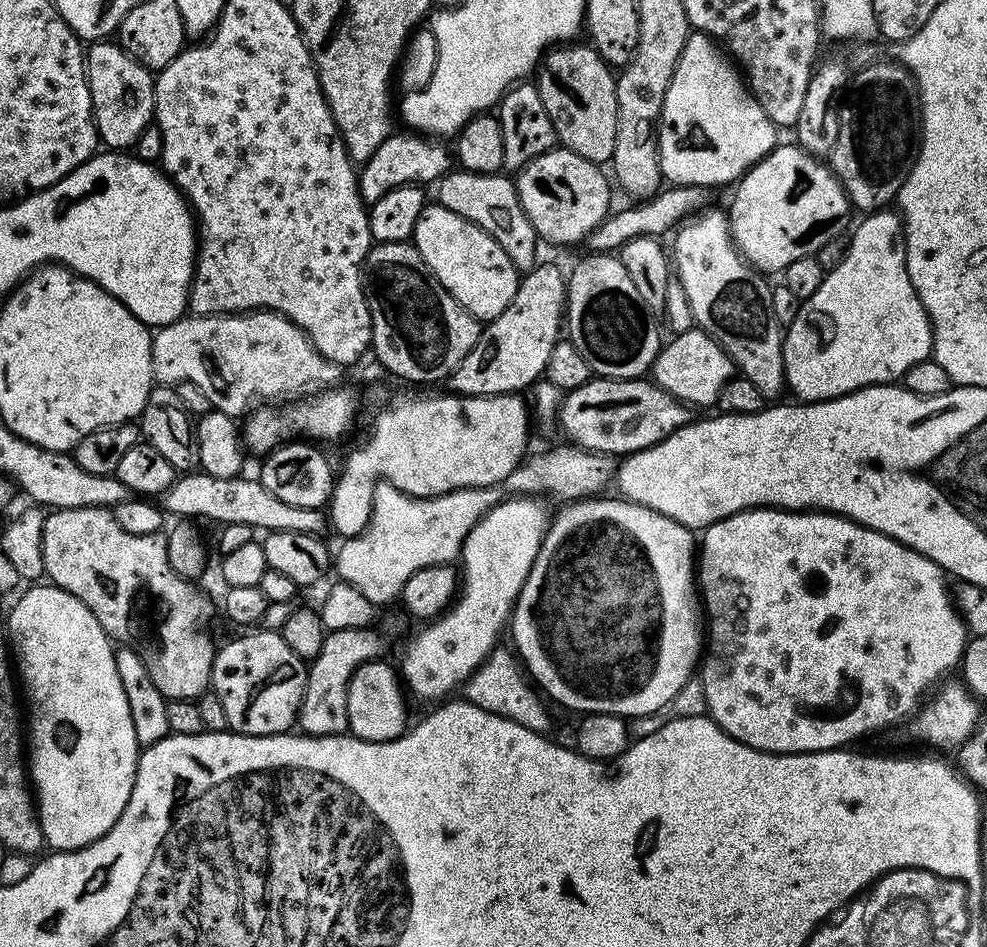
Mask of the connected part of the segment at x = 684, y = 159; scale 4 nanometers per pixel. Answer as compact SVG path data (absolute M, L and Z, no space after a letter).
M689 31L682 46L681 56L674 66L673 77L665 92L664 105L661 107L658 121L658 141L660 166L663 179L676 186L698 184L735 185L740 177L773 148L777 147L778 129L770 118L766 118L766 110L758 106L752 92L737 65L722 51L721 45L705 32Z

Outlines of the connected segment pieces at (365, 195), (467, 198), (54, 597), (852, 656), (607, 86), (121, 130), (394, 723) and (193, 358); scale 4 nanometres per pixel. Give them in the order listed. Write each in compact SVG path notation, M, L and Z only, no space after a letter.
M398 132L387 136L382 142L382 146L378 146L378 150L374 150L374 154L370 154L370 158L359 169L360 197L364 199L365 205L370 206L374 202L378 202L378 198L382 198L382 194L394 190L398 186L407 184L428 186L431 180L439 181L449 171L450 148L449 145L448 148L444 145L447 143L436 138L429 138L424 134Z
M452 170L439 181L438 187L438 203L446 210L454 210L454 214L474 222L483 232L490 234L490 238L494 238L494 242L498 242L498 246L506 250L517 272L523 274L536 267L538 237L530 218L526 218L526 210L522 210L516 185L511 179L507 180L504 174L491 176Z
M40 582L29 588L32 589L21 594L20 601L13 606L12 613L8 616L6 635L10 641L10 652L14 657L19 679L22 681L23 691L24 688L28 691L28 700L32 703L32 709L29 712L27 709L26 712L26 748L30 753L30 784L34 789L34 804L38 809L40 829L44 831L47 847L62 852L75 852L77 848L85 848L87 844L92 844L106 835L114 826L114 822L118 822L122 810L126 810L126 802L136 781L136 762L140 758L142 746L136 740L134 722L130 722L130 706L126 702L126 690L122 690L122 678L118 678L113 641L102 630L98 618L94 618L94 614L90 614L87 606L64 588L57 588L48 582Z
M750 508L727 516L703 529L702 536L704 541L698 544L698 592L706 613L706 651L698 668L698 678L706 694L707 715L730 738L759 752L787 754L840 750L855 745L852 744L855 740L871 732L880 732L899 720L907 721L929 695L928 687L939 685L949 675L947 672L959 665L970 633L956 610L950 584L948 588L944 581L944 569L894 538L832 512L794 512L778 508Z
M569 42L553 46L538 65L534 83L542 94L542 106L554 122L559 147L586 158L592 164L607 165L614 154L618 125L617 77L587 43Z
M96 42L87 49L85 58L84 58L84 69L88 75L88 85L90 86L90 98L92 99L92 116L96 120L96 131L98 133L99 139L104 140L109 149L112 150L128 150L135 145L136 140L142 134L142 130L146 130L146 126L150 123L153 123L154 113L156 111L156 82L153 76L153 73L149 69L145 68L144 65L136 61L134 57L130 55L129 52L125 52L123 48L120 47L119 43L116 42Z
M383 659L370 660L358 666L350 678L346 719L351 735L359 740L368 740L371 744L381 744L387 740L397 740L409 727L408 704L404 701L406 688L397 669L384 664Z
M253 310L239 314L209 314L207 316L185 314L180 319L175 320L173 324L165 324L163 328L155 329L152 337L152 374L155 383L160 386L174 386L178 382L194 382L194 386L198 386L198 390L202 390L202 394L206 394L206 398L210 398L215 411L224 412L233 418L247 417L248 413L256 411L257 408L265 407L269 402L295 402L301 398L308 398L313 394L331 389L341 383L340 372L342 372L341 365L330 362L324 357L308 340L308 335L301 328L287 316L281 316L279 312Z

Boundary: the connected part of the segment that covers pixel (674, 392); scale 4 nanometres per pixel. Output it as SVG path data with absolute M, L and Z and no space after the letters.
M695 326L685 332L677 332L673 340L663 345L650 369L650 379L666 394L678 398L684 404L700 408L712 408L720 396L722 386L734 375L732 359L724 352L723 346L710 334Z

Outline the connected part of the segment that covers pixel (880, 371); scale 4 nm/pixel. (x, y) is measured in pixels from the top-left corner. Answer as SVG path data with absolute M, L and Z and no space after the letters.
M877 210L863 217L864 221L856 228L852 241L847 241L846 251L838 267L831 269L825 275L822 286L810 298L801 303L791 325L784 332L784 382L789 393L793 392L800 402L815 402L818 400L833 400L856 392L859 388L871 388L874 384L891 384L903 381L906 370L918 362L929 359L932 355L932 322L929 320L914 286L910 282L910 274L906 270L906 250L904 249L904 225L897 213L892 210Z

